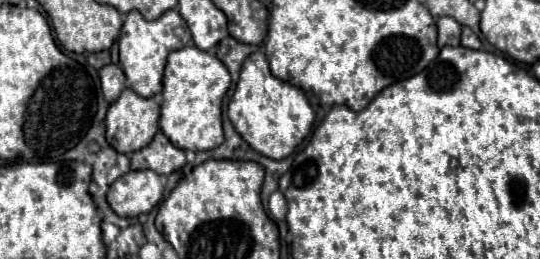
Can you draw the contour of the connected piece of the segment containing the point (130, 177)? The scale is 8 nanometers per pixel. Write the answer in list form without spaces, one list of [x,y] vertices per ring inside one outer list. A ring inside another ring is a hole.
[[[129,171],[119,177],[109,193],[107,201],[119,217],[137,217],[149,213],[163,197],[163,185],[155,171]]]

